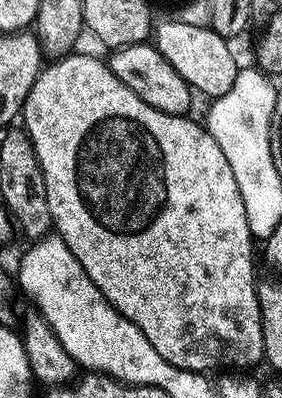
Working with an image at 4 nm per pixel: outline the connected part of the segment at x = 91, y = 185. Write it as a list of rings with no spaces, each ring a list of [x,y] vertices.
[[[80,51],[65,55],[43,66],[40,76],[29,91],[22,112],[22,122],[24,121],[25,127],[28,128],[28,137],[32,140],[33,151],[36,152],[34,160],[44,172],[46,179],[48,214],[52,216],[55,232],[77,257],[78,263],[100,289],[105,300],[126,320],[133,321],[153,345],[154,350],[178,368],[208,371],[204,369],[216,369],[219,365],[261,364],[265,360],[263,316],[260,314],[257,289],[256,257],[248,253],[252,249],[254,238],[246,221],[246,207],[243,206],[237,180],[234,179],[234,172],[231,170],[230,163],[226,161],[221,147],[203,124],[195,125],[194,122],[187,121],[188,119],[184,115],[175,117],[150,107],[150,103],[144,102],[111,70],[107,60],[99,61],[96,57],[83,57]]]

